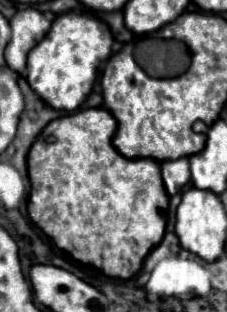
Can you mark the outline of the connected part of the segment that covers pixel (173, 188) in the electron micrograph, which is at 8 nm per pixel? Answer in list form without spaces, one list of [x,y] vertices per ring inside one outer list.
[[[181,157],[177,161],[163,161],[161,163],[161,173],[163,173],[163,183],[169,195],[179,193],[185,185],[191,183],[191,173],[189,173],[189,159]]]

